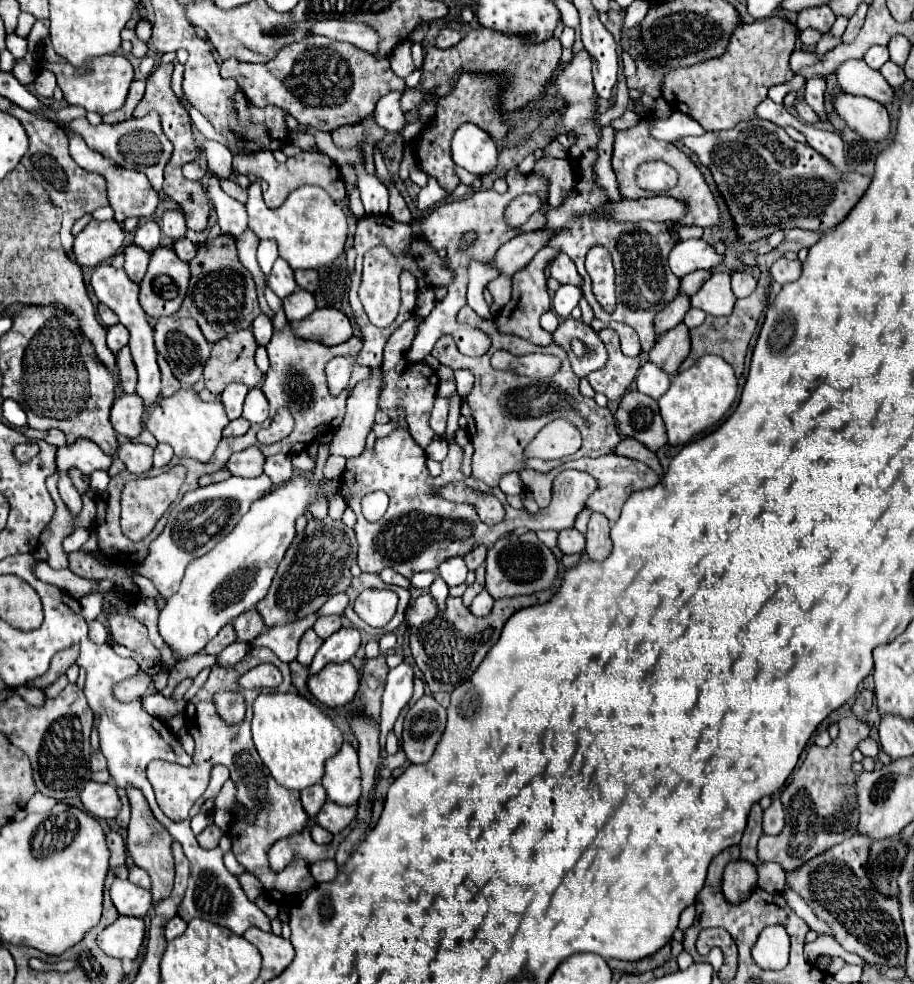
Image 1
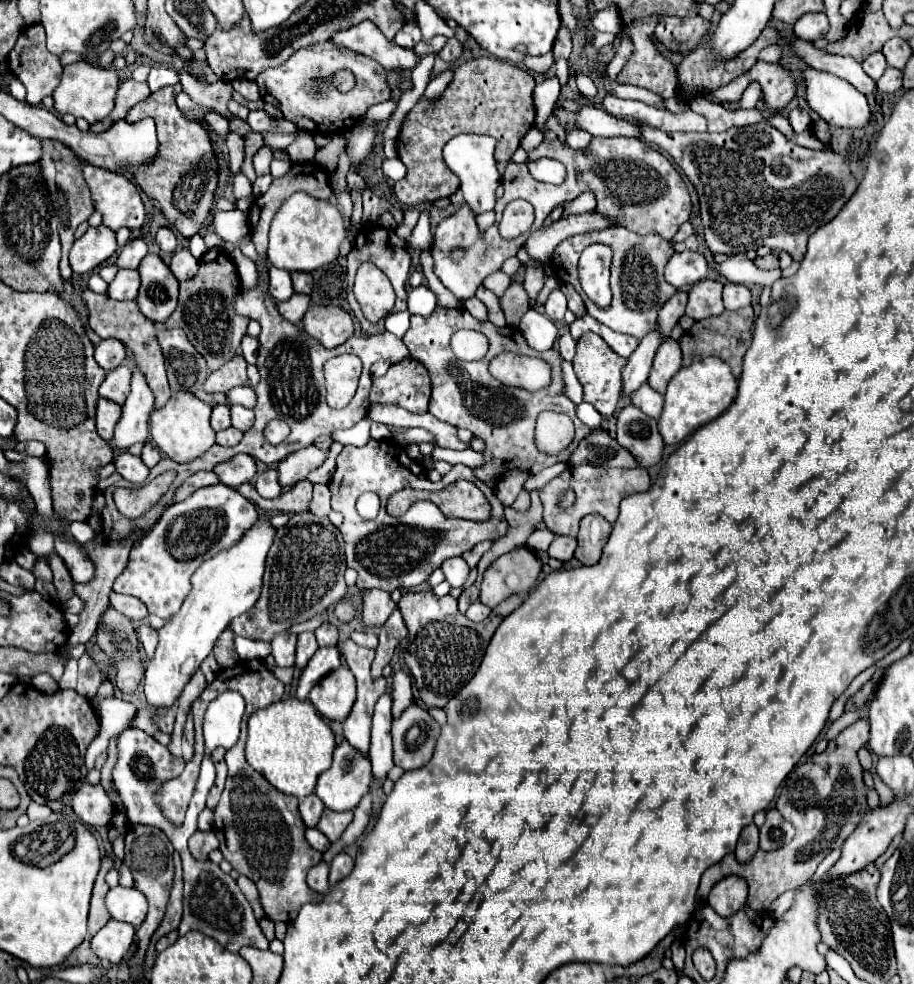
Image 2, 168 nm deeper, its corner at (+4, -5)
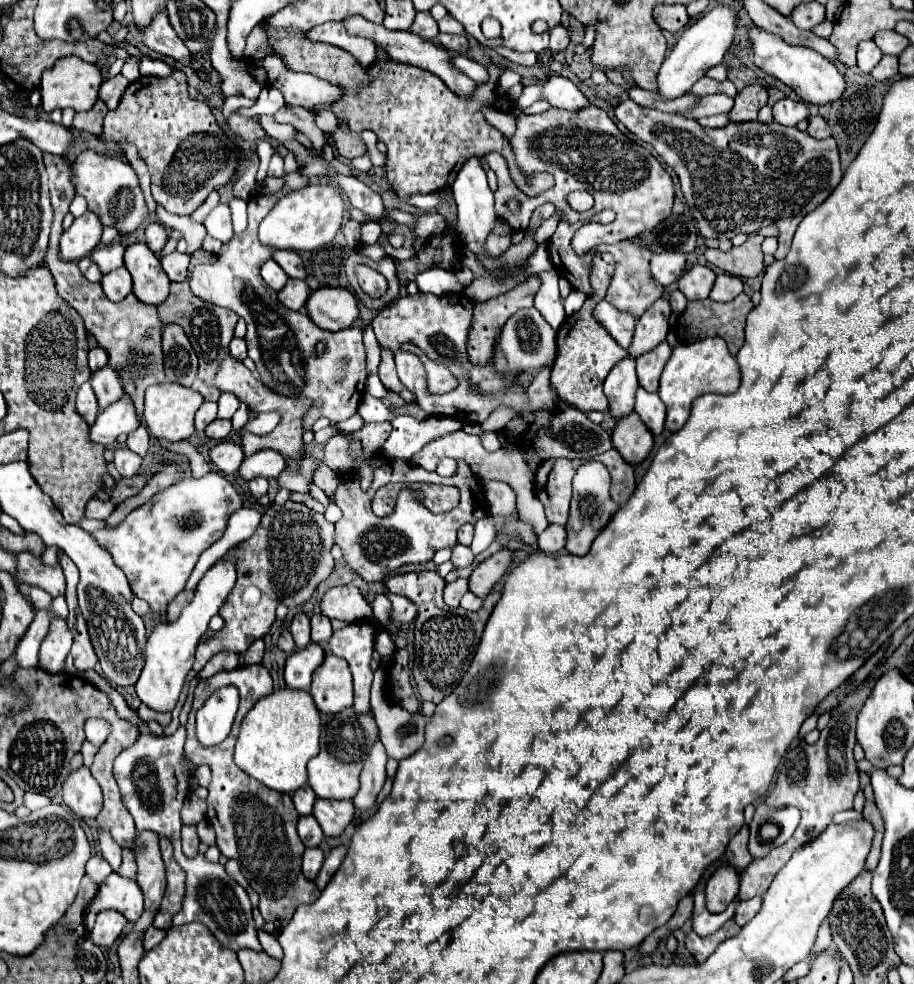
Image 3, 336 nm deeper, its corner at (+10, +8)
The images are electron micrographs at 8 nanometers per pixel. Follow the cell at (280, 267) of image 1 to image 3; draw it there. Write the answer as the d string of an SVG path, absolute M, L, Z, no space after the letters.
M267 260L267 262L261 266L261 276L263 276L263 280L265 280L275 292L279 292L279 290L287 284L287 280L289 280L289 276L283 272L283 268L277 266L275 260Z

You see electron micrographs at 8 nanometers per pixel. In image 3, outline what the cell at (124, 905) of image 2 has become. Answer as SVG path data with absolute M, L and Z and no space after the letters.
M113 872L99 888L91 908L87 908L87 928L93 926L93 916L105 908L113 908L121 912L129 922L137 922L143 914L143 892L139 884Z

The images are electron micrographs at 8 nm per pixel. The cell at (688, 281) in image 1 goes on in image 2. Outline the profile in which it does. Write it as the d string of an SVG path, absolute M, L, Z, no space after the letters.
M677 291L677 293L663 305L663 309L659 311L659 321L657 321L657 325L661 327L661 333L663 333L665 339L669 337L673 325L675 325L675 323L679 321L679 317L683 315L685 305L687 305L687 293L685 293L685 291Z

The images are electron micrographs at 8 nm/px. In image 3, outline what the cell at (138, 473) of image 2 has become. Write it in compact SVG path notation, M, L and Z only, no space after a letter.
M115 448L115 460L113 460L113 464L117 466L117 470L119 470L119 474L123 478L135 476L139 472L139 468L141 468L141 460L143 458L139 454L131 452L129 448Z

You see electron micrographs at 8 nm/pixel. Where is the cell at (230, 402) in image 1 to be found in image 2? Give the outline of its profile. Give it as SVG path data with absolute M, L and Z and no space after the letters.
M221 403L221 405L215 405L215 407L213 407L213 415L211 415L211 427L213 427L215 431L221 431L221 429L231 427L229 411L231 411L231 407L229 407L229 405L225 405L225 403Z

